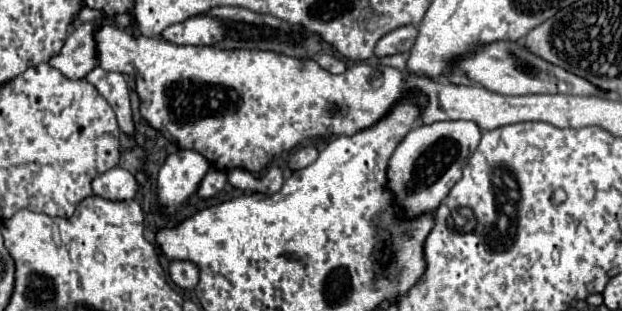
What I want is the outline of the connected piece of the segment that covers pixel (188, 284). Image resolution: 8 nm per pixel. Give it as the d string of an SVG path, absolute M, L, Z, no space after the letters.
M171 262L169 274L171 274L171 280L183 290L193 290L199 282L199 270L191 262Z

